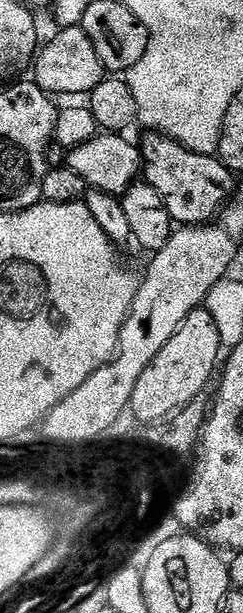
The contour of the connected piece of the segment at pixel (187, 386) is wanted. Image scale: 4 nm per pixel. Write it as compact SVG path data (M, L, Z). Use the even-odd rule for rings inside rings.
M205 308L189 312L181 328L177 328L173 340L169 340L169 344L165 344L165 348L157 352L153 364L149 364L149 368L141 372L141 380L137 380L137 388L133 388L129 407L135 417L146 424L162 423L200 397L211 373L213 378L220 365L219 350L221 351L221 343L217 325L213 322L210 312Z

